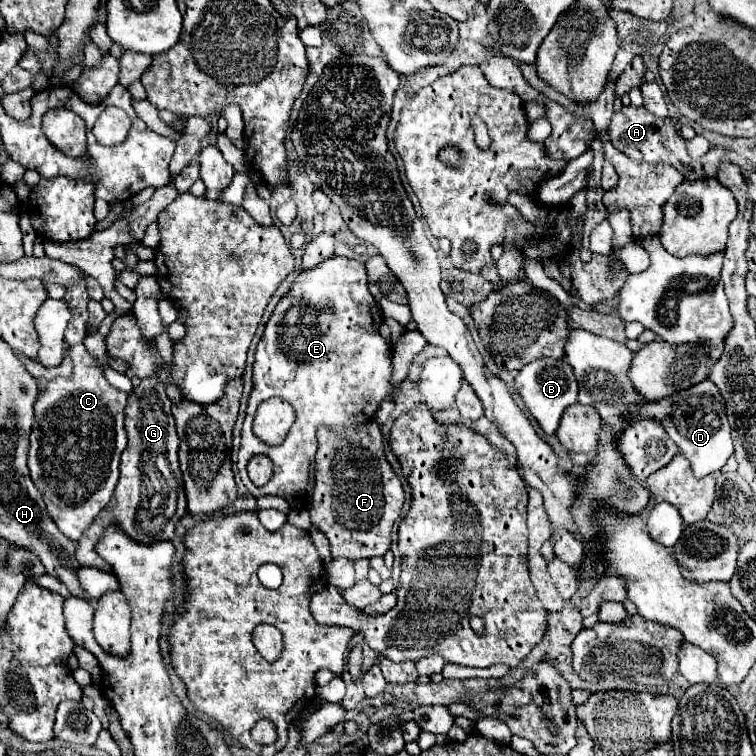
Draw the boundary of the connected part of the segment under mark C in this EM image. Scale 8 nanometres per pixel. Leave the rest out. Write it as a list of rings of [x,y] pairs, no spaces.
[[[82,342],[70,346],[68,356],[72,358],[72,366],[74,366],[72,374],[68,378],[58,376],[50,380],[34,402],[36,418],[30,432],[28,464],[30,464],[30,478],[36,484],[36,488],[40,488],[50,518],[56,522],[62,534],[78,542],[86,532],[86,528],[92,524],[92,520],[100,514],[100,510],[108,506],[114,494],[114,486],[118,482],[120,454],[126,448],[124,406],[128,394],[108,384],[108,380],[104,378],[102,364],[96,360],[94,354],[86,350]]]

